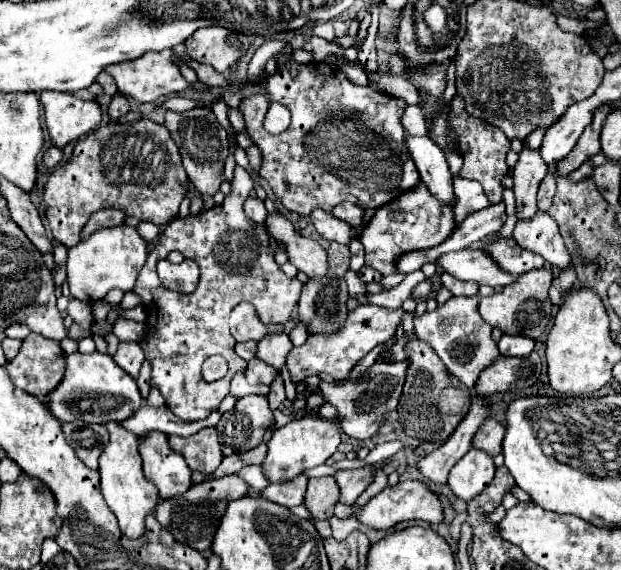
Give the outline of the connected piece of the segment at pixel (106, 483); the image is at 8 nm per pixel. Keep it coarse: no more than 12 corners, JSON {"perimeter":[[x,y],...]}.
{"perimeter":[[105,424],[101,492],[129,538],[145,532],[157,488],[145,480],[139,438]]}

